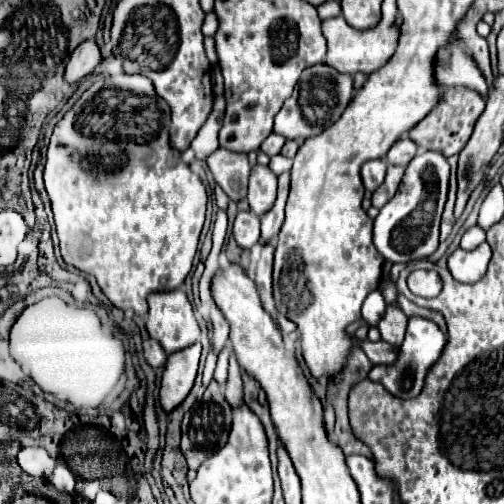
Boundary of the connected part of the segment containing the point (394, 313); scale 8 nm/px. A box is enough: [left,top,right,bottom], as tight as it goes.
[378,308,408,348]

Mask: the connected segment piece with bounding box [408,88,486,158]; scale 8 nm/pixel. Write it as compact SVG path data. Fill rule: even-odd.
M446 88L440 92L438 106L434 106L434 110L408 132L408 138L414 140L424 150L442 152L446 158L454 156L466 146L474 130L474 124L484 110L484 104L486 104L484 98L472 88Z

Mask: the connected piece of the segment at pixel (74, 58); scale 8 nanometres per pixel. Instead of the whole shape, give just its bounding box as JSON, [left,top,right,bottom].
[64,40,102,84]

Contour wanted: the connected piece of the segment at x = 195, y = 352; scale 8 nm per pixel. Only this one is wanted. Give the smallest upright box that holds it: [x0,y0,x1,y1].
[160,342,202,414]

